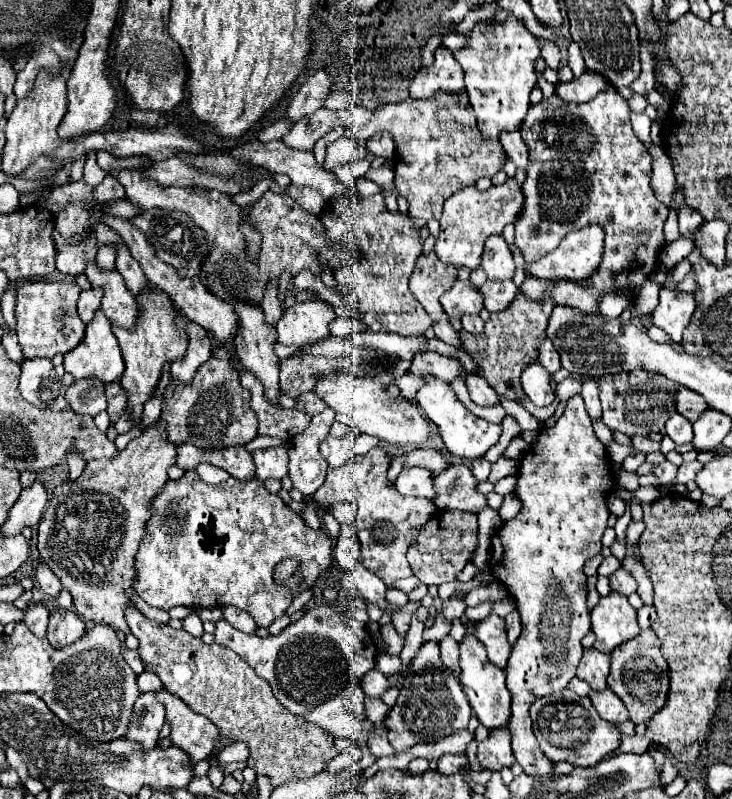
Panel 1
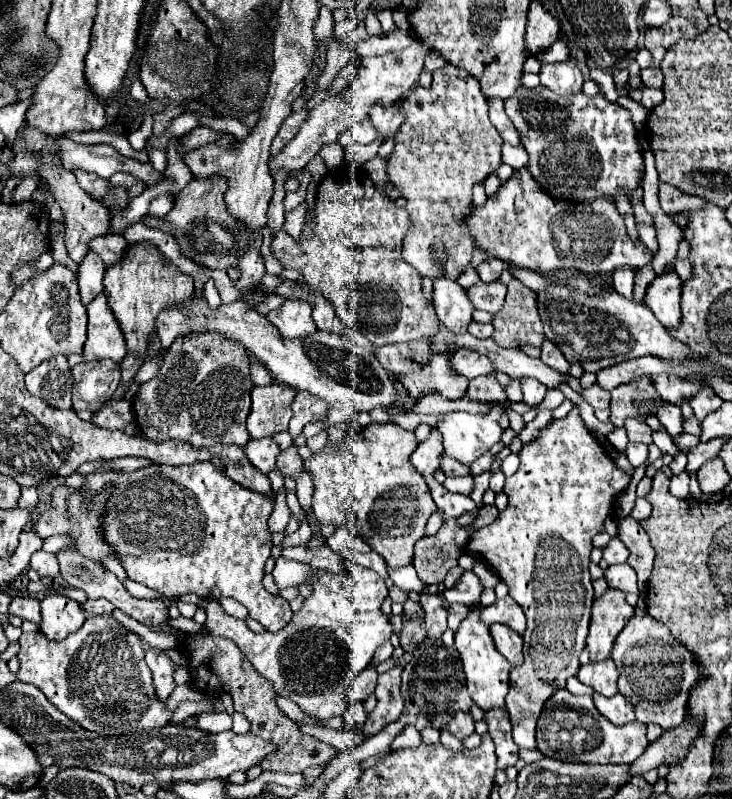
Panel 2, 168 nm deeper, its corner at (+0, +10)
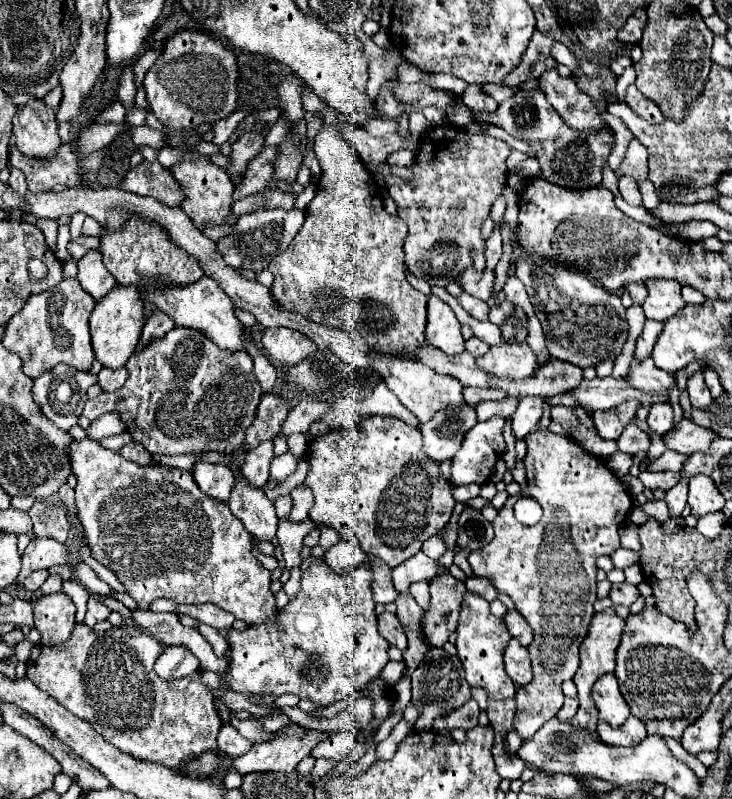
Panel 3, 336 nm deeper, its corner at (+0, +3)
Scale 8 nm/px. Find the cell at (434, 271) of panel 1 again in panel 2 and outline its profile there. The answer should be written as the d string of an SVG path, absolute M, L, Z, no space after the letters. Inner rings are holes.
M443 67L433 73L433 83L429 89L417 85L407 93L397 109L405 115L401 129L395 133L395 149L387 161L391 181L401 189L407 199L407 211L411 217L411 229L403 243L403 259L413 265L423 277L457 279L471 261L475 249L473 239L465 233L461 219L469 213L471 187L483 181L491 171L501 165L501 135L493 129L489 121L489 103L479 89L479 81L459 67Z

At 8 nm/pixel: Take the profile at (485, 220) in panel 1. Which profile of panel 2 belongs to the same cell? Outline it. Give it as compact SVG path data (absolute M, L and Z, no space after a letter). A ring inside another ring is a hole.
M527 167L515 169L513 175L501 183L499 191L487 197L483 207L471 205L463 225L477 249L529 271L549 273L577 269L581 273L611 273L623 265L637 269L649 261L647 247L627 237L623 217L609 197L601 197L593 203L557 201L539 189Z

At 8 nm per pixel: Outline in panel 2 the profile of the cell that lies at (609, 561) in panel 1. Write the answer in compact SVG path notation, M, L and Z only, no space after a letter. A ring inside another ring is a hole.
M613 537L613 539L609 541L609 545L603 549L603 559L605 559L609 565L613 565L613 563L625 563L627 557L629 557L629 551L627 551L627 547L619 541L619 537Z

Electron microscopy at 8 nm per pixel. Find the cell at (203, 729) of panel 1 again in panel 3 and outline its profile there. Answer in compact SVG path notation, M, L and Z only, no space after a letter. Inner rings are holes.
M225 724L219 732L219 738L217 738L217 746L221 752L225 754L231 754L231 756L241 756L245 752L249 752L249 748L253 746L247 738L243 738L231 724Z

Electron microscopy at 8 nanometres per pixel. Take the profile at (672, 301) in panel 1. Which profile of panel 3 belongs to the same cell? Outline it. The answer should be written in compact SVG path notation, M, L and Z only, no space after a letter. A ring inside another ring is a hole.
M647 280L645 288L647 298L643 302L643 310L645 316L651 320L665 322L685 306L685 300L681 296L681 284L677 284L675 280Z

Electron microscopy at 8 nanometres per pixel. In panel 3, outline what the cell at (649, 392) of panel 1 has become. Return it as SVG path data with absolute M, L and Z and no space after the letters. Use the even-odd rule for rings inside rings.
M629 400L625 404L619 404L617 408L607 410L607 412L595 412L593 414L595 428L599 430L599 434L605 440L617 440L617 436L621 436L623 428L635 418L637 406L639 404L635 400Z

